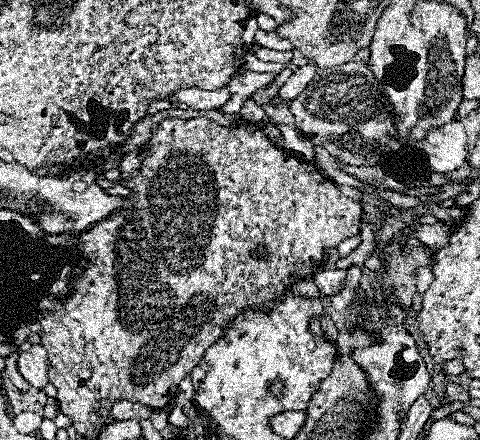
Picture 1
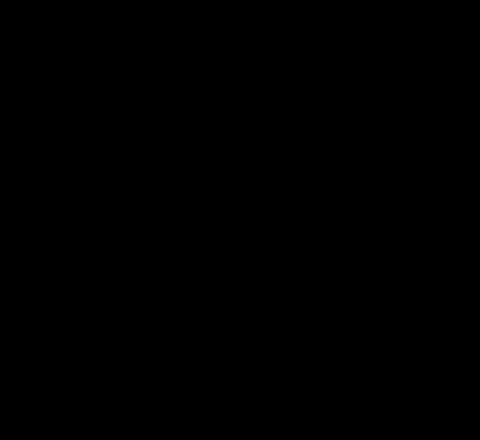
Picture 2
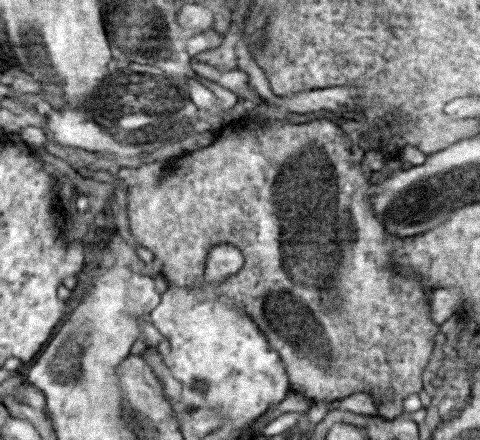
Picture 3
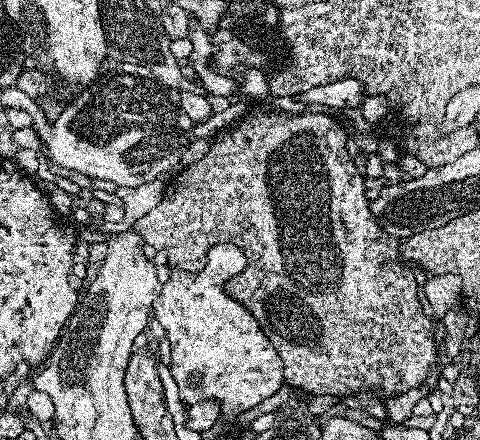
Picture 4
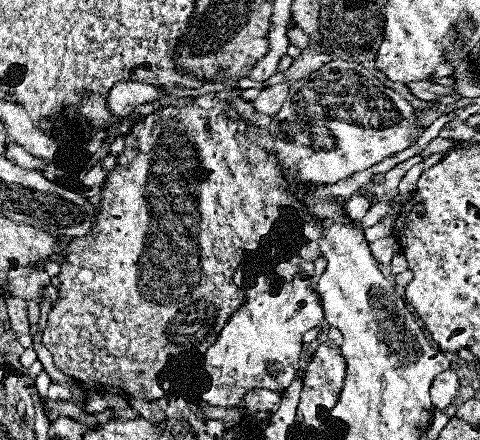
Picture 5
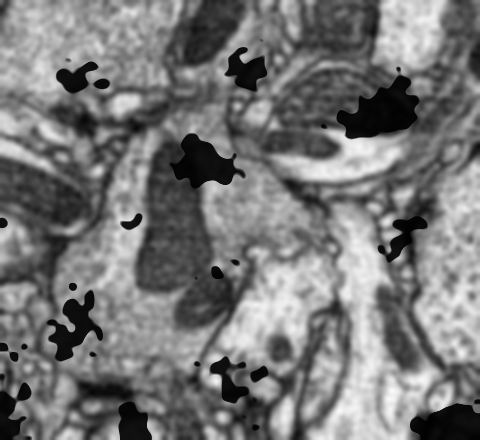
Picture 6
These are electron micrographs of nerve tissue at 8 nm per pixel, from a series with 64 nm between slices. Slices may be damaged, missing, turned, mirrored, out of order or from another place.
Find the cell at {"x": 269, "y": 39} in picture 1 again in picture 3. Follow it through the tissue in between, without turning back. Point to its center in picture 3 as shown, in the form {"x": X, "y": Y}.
{"x": 198, "y": 43}

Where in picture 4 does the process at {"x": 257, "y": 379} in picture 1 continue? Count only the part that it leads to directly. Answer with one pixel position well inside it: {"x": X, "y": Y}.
{"x": 218, "y": 355}

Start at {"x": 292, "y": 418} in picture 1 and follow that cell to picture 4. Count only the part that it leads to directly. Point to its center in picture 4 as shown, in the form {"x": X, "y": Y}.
{"x": 203, "y": 416}

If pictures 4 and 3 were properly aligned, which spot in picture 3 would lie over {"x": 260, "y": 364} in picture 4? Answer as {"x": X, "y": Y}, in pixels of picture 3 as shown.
{"x": 266, "y": 368}

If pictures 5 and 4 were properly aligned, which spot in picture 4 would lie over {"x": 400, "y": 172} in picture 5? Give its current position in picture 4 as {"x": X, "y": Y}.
{"x": 70, "y": 189}

